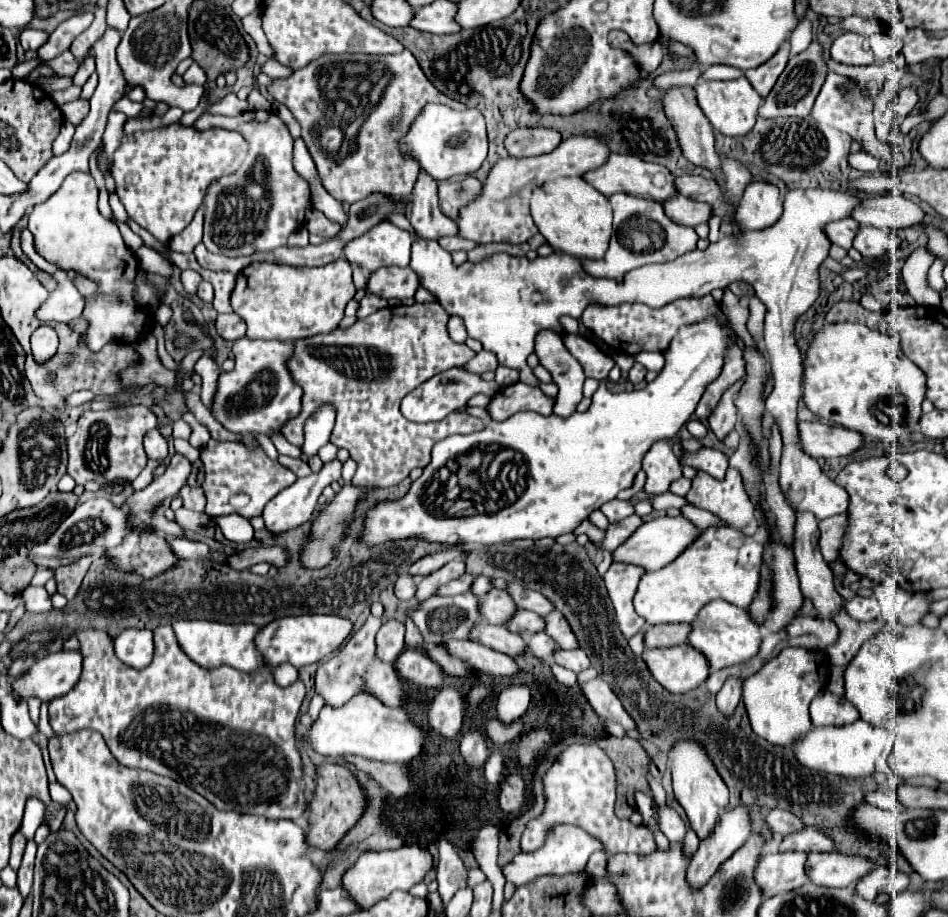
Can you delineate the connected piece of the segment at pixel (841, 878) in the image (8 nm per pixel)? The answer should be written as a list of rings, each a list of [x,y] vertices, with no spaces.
[[[807,854],[807,878],[823,888],[847,888],[873,868],[871,860],[845,854]]]

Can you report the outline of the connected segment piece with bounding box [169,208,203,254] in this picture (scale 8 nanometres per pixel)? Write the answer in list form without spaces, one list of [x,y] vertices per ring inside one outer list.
[[[199,208],[195,212],[191,224],[181,234],[177,234],[169,240],[169,247],[172,251],[190,254],[201,242],[201,234],[203,234],[203,208]]]

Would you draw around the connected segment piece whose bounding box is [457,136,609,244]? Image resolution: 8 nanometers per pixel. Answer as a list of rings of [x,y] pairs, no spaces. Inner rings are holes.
[[[571,136],[549,154],[541,154],[535,158],[505,158],[495,162],[483,182],[481,194],[471,204],[459,210],[457,236],[479,244],[487,242],[521,244],[529,240],[539,232],[529,214],[529,200],[533,196],[533,190],[541,188],[549,180],[563,176],[581,176],[581,172],[599,168],[599,164],[603,164],[607,156],[609,150],[605,144],[599,144],[599,140],[589,136]]]

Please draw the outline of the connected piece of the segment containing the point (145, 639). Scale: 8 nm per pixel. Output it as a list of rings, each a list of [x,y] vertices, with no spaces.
[[[125,630],[113,640],[115,656],[129,668],[145,668],[153,656],[153,632],[151,630]]]

